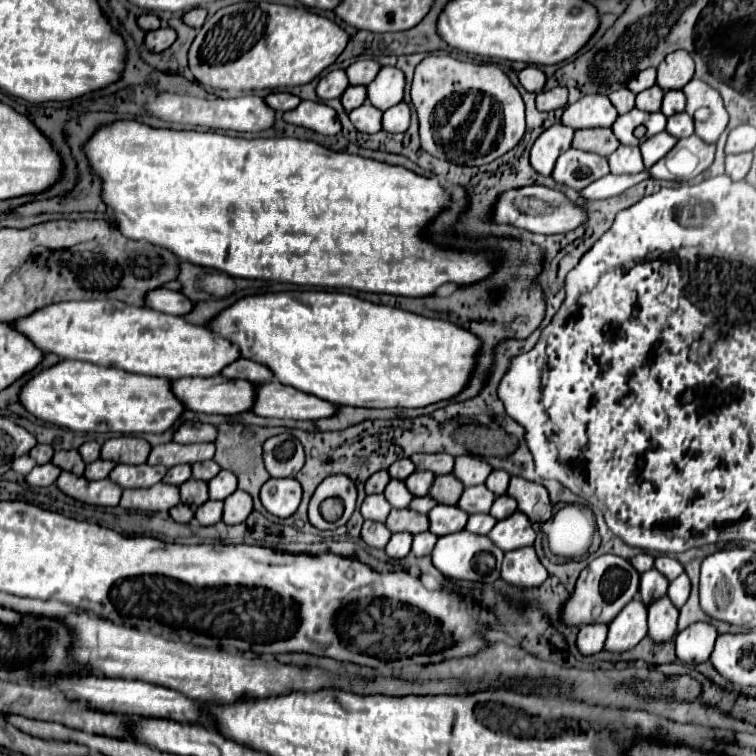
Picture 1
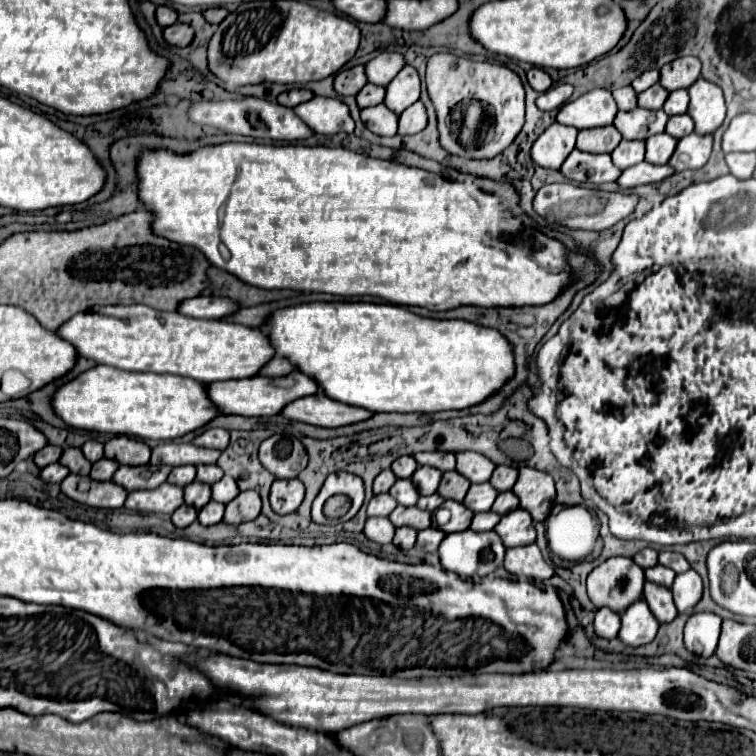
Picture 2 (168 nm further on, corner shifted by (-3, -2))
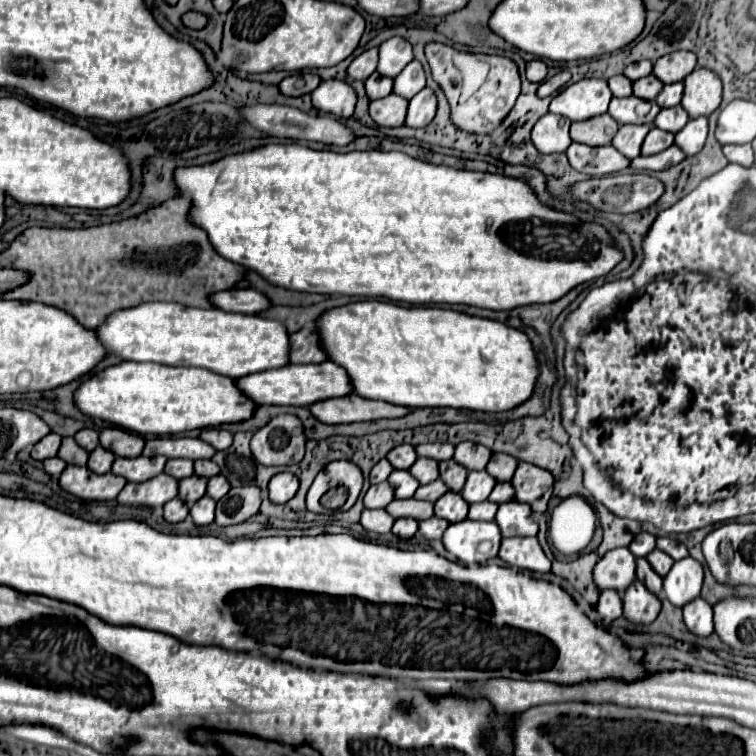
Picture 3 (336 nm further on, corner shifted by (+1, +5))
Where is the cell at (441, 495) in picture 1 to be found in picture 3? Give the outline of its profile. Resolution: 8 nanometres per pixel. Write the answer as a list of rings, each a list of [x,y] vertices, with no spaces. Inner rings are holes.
[[[455,460],[439,462],[439,478],[447,484],[449,490],[461,492],[463,484],[465,484],[465,480],[467,480],[467,470],[461,468],[461,464],[457,464]]]

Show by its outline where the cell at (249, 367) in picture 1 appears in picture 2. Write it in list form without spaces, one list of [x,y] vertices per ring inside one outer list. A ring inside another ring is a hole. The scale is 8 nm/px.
[[[275,355],[263,369],[261,369],[261,375],[267,375],[267,377],[281,377],[281,375],[289,375],[291,371],[295,371],[293,363],[281,355]]]

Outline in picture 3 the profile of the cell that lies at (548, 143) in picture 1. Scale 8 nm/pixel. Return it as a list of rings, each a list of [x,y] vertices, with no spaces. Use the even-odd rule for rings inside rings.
[[[545,114],[539,118],[539,122],[533,126],[531,142],[541,154],[555,154],[565,152],[571,144],[569,138],[569,126],[571,120],[557,114]]]

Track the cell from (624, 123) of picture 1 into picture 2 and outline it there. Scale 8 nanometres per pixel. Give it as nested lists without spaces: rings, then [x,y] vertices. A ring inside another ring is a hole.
[[[635,107],[633,111],[619,111],[613,125],[619,129],[623,139],[647,139],[651,135],[663,133],[667,115],[663,109],[651,111]]]

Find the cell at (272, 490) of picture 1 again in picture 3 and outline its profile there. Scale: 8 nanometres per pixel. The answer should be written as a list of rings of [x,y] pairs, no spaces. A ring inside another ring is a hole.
[[[279,472],[269,482],[269,500],[273,504],[285,504],[295,496],[297,490],[299,490],[297,476],[291,472]]]

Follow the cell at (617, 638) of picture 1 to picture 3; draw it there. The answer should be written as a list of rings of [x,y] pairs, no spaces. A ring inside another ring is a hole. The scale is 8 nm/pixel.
[[[639,580],[623,594],[623,616],[633,624],[651,624],[661,610],[661,602]]]

